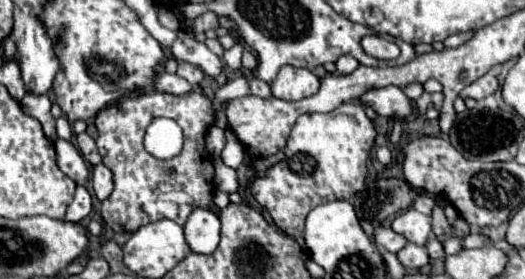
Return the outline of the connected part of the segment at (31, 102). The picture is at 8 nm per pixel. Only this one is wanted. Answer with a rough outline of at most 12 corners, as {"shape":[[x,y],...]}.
{"shape":[[24,95],[24,113],[38,119],[50,141],[56,141],[56,119],[46,95]]}

